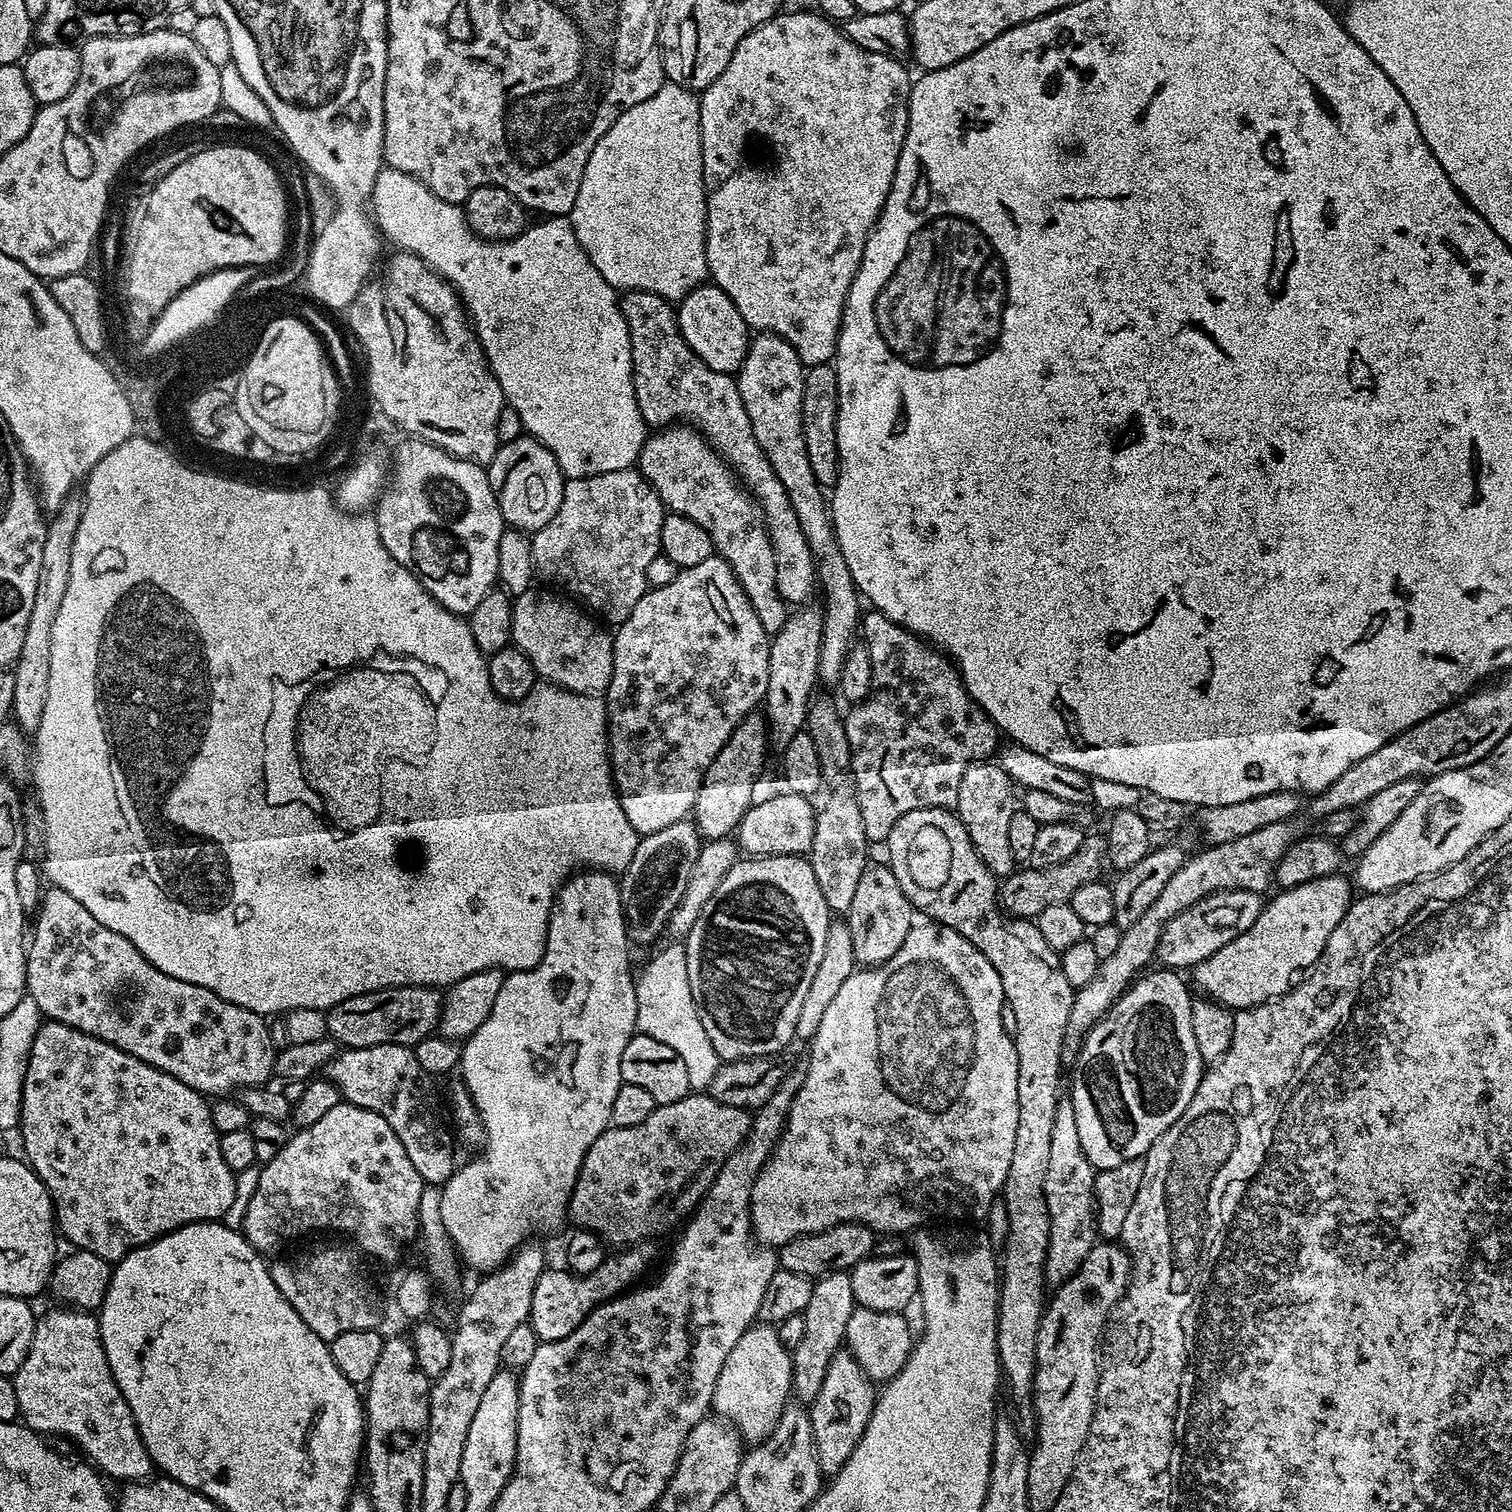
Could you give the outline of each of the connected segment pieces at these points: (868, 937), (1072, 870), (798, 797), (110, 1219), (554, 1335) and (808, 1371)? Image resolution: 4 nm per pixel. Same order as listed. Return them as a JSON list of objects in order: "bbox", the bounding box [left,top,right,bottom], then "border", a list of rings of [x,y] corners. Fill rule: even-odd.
[{"bbox":[846,862,914,967],"border":[[[884,862],[868,863],[862,876],[858,878],[850,910],[846,913],[857,963],[865,967],[875,967],[888,961],[898,950],[898,946],[906,942],[906,934],[914,926],[912,916],[914,917],[912,903],[908,901],[906,894],[902,894],[902,886],[898,886],[891,867]]]},{"bbox":[998,835,1106,918],"border":[[[1085,835],[1082,846],[1057,864],[1045,868],[1035,866],[1017,867],[1009,876],[1003,877],[998,888],[998,900],[1003,911],[1017,918],[1035,918],[1042,910],[1055,904],[1067,904],[1080,886],[1095,881],[1101,874],[1100,866],[1106,862],[1106,840],[1103,835]]]},{"bbox":[734,790,817,857],"border":[[[780,790],[777,796],[772,796],[769,800],[753,803],[751,808],[746,810],[742,822],[737,826],[734,839],[741,853],[749,857],[754,856],[799,856],[812,851],[814,842],[814,830],[816,829],[817,805],[812,805],[813,801],[802,794],[794,794],[787,790]]]},{"bbox":[19,1020,238,1262],"border":[[[56,1020],[41,1023],[34,1034],[34,1042],[26,1066],[25,1082],[22,1086],[19,1134],[21,1142],[24,1143],[25,1154],[23,1155],[26,1157],[28,1167],[36,1173],[37,1178],[48,1187],[48,1193],[52,1195],[54,1219],[59,1235],[63,1239],[65,1236],[73,1244],[71,1246],[73,1249],[90,1251],[109,1262],[118,1262],[133,1248],[140,1248],[143,1244],[149,1244],[167,1232],[173,1232],[187,1224],[223,1221],[224,1215],[231,1210],[232,1203],[236,1200],[238,1176],[230,1170],[230,1166],[226,1166],[226,1161],[222,1159],[220,1133],[214,1126],[209,1101],[201,1093],[186,1086],[186,1082],[171,1076],[169,1072],[158,1070],[118,1050],[118,1046],[110,1042],[102,1042],[98,1038],[87,1036],[85,1032],[59,1024]]]},{"bbox":[526,1246,652,1341],"border":[[[628,1246],[617,1252],[620,1252],[617,1256],[605,1255],[598,1268],[585,1276],[578,1276],[563,1267],[549,1267],[540,1275],[530,1298],[526,1321],[537,1341],[561,1340],[569,1336],[599,1304],[629,1291],[637,1283],[635,1280],[652,1264],[652,1252],[648,1246]]]},{"bbox":[792,1272,858,1402],"border":[[[831,1272],[819,1277],[812,1285],[810,1302],[806,1302],[806,1310],[802,1313],[806,1322],[805,1332],[792,1353],[792,1391],[795,1399],[810,1402],[818,1398],[818,1390],[822,1390],[822,1381],[826,1378],[826,1370],[830,1366],[830,1358],[841,1351],[845,1343],[846,1326],[850,1323],[850,1314],[858,1307],[854,1298],[854,1286],[850,1286],[848,1272]]]}]

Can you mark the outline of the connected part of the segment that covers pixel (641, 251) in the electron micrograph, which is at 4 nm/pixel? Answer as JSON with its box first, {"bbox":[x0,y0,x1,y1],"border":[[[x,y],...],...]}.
{"bbox":[570,82,709,302],"border":[[[671,82],[664,83],[654,94],[654,98],[646,98],[646,102],[638,102],[638,106],[630,106],[598,138],[594,150],[590,150],[590,158],[586,162],[586,170],[582,174],[582,182],[578,186],[578,198],[574,198],[574,206],[570,213],[570,221],[582,250],[589,256],[602,278],[614,289],[624,292],[649,292],[658,294],[669,302],[679,302],[686,294],[700,287],[709,279],[706,262],[706,230],[708,229],[708,198],[704,195],[704,167],[702,166],[702,138],[700,137],[700,97],[689,88]]]}

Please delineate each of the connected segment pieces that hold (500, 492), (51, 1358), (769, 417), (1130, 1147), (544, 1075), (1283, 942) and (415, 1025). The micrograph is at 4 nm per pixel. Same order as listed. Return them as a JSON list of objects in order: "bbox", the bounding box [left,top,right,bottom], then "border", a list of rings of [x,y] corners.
[{"bbox":[486,434,566,534],"border":[[[521,434],[514,441],[501,443],[486,471],[490,490],[494,490],[498,510],[507,527],[531,534],[554,518],[562,502],[566,476],[560,471],[554,454],[540,441]]]},{"bbox":[11,1307,154,1482],"border":[[[58,1307],[37,1319],[26,1362],[11,1377],[14,1394],[18,1394],[19,1419],[34,1432],[53,1432],[73,1440],[85,1452],[87,1463],[105,1477],[113,1476],[119,1482],[149,1479],[154,1465],[138,1434],[134,1414],[114,1382],[110,1362],[106,1362],[99,1319],[91,1311]]]},{"bbox":[734,332,862,686],"border":[[[762,332],[749,339],[748,353],[734,379],[738,394],[742,394],[746,414],[750,414],[754,438],[758,438],[762,454],[770,458],[774,474],[778,474],[778,480],[782,482],[782,486],[786,486],[786,494],[790,494],[790,504],[794,506],[794,514],[798,514],[798,526],[802,526],[802,534],[806,534],[806,542],[816,563],[819,589],[822,592],[824,590],[824,596],[828,599],[822,604],[824,633],[818,676],[823,683],[825,680],[826,683],[836,686],[840,683],[842,666],[854,640],[852,635],[855,632],[857,635],[862,624],[862,597],[850,574],[850,566],[846,566],[846,558],[842,558],[836,531],[832,528],[832,514],[825,489],[821,488],[814,478],[814,470],[810,470],[810,458],[806,455],[806,438],[802,430],[805,371],[806,366],[798,358],[794,346],[790,346],[790,342],[775,336],[773,332]]]},{"bbox":[1070,966,1206,1170],"border":[[[1163,966],[1157,969],[1157,972],[1145,971],[1143,975],[1129,984],[1128,988],[1116,999],[1112,1009],[1098,1023],[1092,1025],[1092,1029],[1084,1037],[1084,1044],[1074,1060],[1076,1073],[1072,1076],[1072,1093],[1070,1093],[1074,1106],[1074,1122],[1078,1122],[1080,1148],[1086,1154],[1088,1161],[1092,1163],[1093,1168],[1097,1170],[1117,1168],[1122,1166],[1122,1162],[1130,1162],[1147,1156],[1152,1143],[1184,1113],[1186,1106],[1190,1106],[1190,1098],[1194,1098],[1200,1085],[1200,1077],[1206,1071],[1206,1061],[1198,1054],[1198,1042],[1194,1042],[1194,1026],[1190,1026],[1193,993],[1188,993],[1188,988],[1184,985],[1183,978],[1180,977],[1183,975],[1179,971]]]},{"bbox":[440,870,638,1274],"border":[[[580,870],[565,880],[564,885],[560,887],[560,891],[556,894],[556,902],[550,914],[550,922],[548,923],[548,949],[544,951],[542,962],[538,966],[534,966],[525,972],[509,971],[505,975],[502,982],[502,990],[498,990],[498,998],[494,1002],[494,1010],[490,1010],[490,1018],[486,1018],[486,1022],[482,1022],[482,1026],[478,1026],[478,1030],[474,1030],[474,1034],[463,1041],[460,1050],[460,1062],[458,1065],[459,1079],[466,1086],[466,1090],[470,1094],[470,1098],[474,1102],[474,1106],[480,1115],[480,1121],[484,1127],[484,1142],[481,1156],[473,1158],[469,1164],[461,1163],[453,1172],[452,1177],[444,1183],[440,1188],[440,1197],[442,1198],[442,1226],[446,1226],[446,1234],[452,1240],[452,1247],[458,1253],[459,1259],[465,1260],[472,1268],[477,1268],[477,1273],[487,1274],[494,1268],[500,1267],[511,1257],[513,1251],[520,1247],[529,1239],[531,1232],[552,1232],[560,1224],[560,1219],[565,1219],[568,1200],[572,1196],[572,1191],[576,1185],[576,1175],[582,1166],[582,1162],[586,1158],[586,1150],[590,1150],[599,1136],[604,1133],[604,1129],[610,1124],[610,1106],[614,1106],[614,1094],[618,1094],[620,1085],[620,1063],[622,1062],[622,1050],[626,1050],[626,1042],[630,1042],[632,1036],[637,1035],[636,1030],[636,1011],[638,1010],[638,1002],[636,1001],[636,982],[633,973],[628,973],[628,948],[630,949],[630,941],[628,939],[628,925],[624,923],[624,911],[622,910],[622,898],[620,897],[620,885],[615,875],[609,874],[603,870]]]},{"bbox":[1190,875,1353,1010],"border":[[[1342,875],[1314,878],[1278,891],[1272,901],[1265,903],[1258,922],[1246,934],[1238,934],[1234,942],[1226,942],[1222,950],[1191,969],[1190,976],[1204,991],[1201,993],[1229,1010],[1239,1010],[1253,1008],[1289,992],[1297,977],[1318,962],[1334,926],[1342,922],[1353,902],[1353,881]]]},{"bbox":[327,984,444,1048],"border":[[[417,984],[358,994],[327,1009],[328,1036],[344,1048],[383,1044],[414,1046],[439,1029],[443,1005],[444,997],[437,989],[423,988]]]}]

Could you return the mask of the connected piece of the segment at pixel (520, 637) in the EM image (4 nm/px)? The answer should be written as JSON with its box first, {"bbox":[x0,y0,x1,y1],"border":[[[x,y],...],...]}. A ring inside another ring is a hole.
{"bbox":[512,586,614,693],"border":[[[533,586],[512,600],[512,644],[520,648],[522,654],[526,654],[526,658],[530,658],[537,677],[541,681],[557,684],[560,688],[571,692],[607,693],[610,678],[614,674],[613,633],[607,627],[599,628],[595,624],[597,621],[579,603],[555,591],[539,587]]]}

